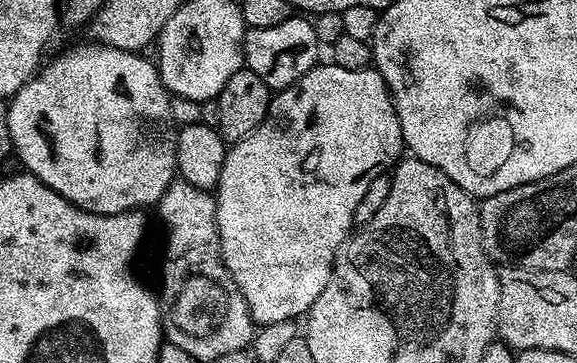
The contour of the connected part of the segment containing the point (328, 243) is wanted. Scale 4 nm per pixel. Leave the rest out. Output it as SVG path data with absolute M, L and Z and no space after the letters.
M315 64L308 73L300 76L300 80L286 90L279 90L271 97L270 113L244 140L233 143L226 151L224 168L220 170L220 180L216 187L215 226L218 227L218 242L222 246L222 259L226 265L226 271L246 301L246 309L255 323L267 326L277 322L289 322L305 315L310 306L324 292L328 284L330 274L334 270L334 257L342 243L350 237L352 227L355 225L354 217L360 200L364 200L364 192L368 192L372 180L376 180L381 174L387 173L403 157L404 143L400 132L400 120L396 116L394 102L390 99L390 90L384 84L380 72L373 68L365 70L353 70L352 68L340 68L333 64Z

